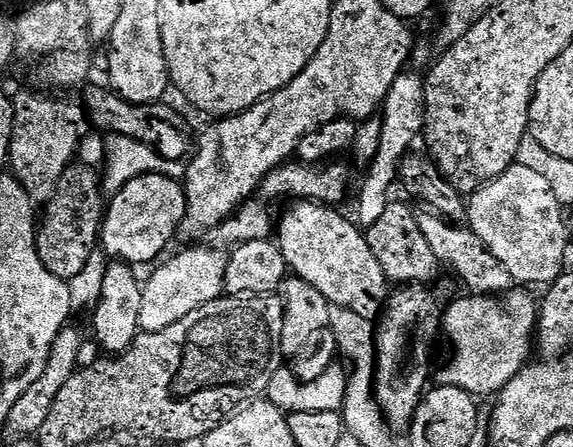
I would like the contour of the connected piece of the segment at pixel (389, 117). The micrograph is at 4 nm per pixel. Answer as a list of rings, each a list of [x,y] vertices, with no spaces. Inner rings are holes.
[[[401,74],[395,81],[395,85],[391,85],[385,98],[383,108],[385,121],[381,125],[381,140],[377,143],[377,156],[369,167],[369,184],[366,185],[365,192],[357,203],[357,215],[355,214],[356,222],[365,229],[375,225],[383,217],[383,211],[391,202],[389,190],[398,182],[400,162],[414,146],[413,138],[416,135],[418,138],[425,129],[425,80],[420,74],[418,76],[409,74]]]

